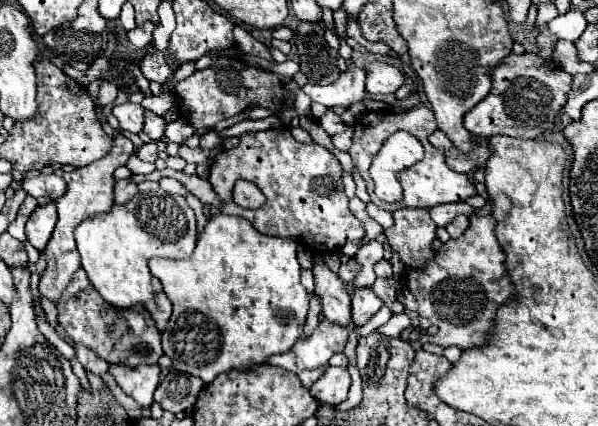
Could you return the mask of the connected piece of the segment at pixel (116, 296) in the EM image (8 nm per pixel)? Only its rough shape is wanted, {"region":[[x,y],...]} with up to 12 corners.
{"region":[[137,193],[75,229],[113,307],[153,297],[151,257],[197,243],[185,197]]}

